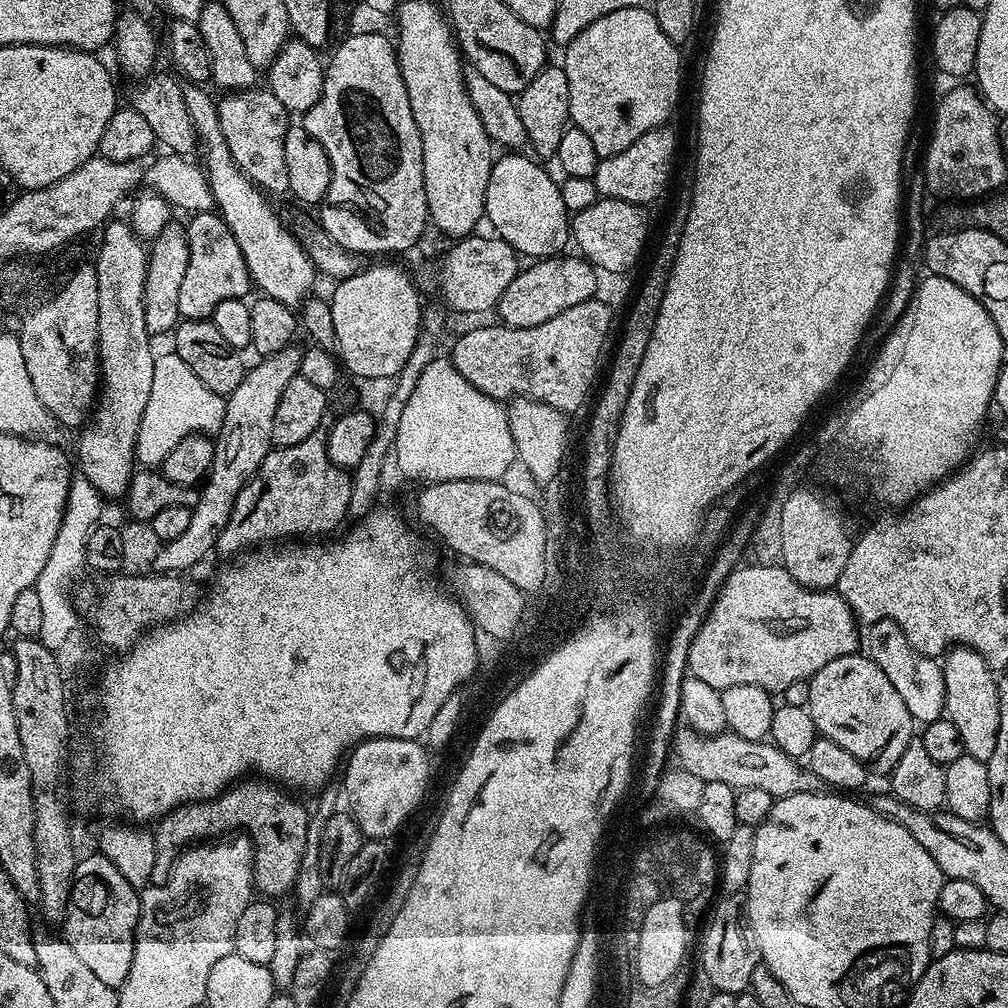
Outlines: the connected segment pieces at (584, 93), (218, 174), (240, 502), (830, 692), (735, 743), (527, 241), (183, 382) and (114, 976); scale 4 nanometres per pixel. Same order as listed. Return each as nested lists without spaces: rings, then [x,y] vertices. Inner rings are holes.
[[[643,8],[614,10],[586,26],[563,49],[562,67],[570,86],[570,120],[590,134],[596,155],[613,156],[630,146],[642,134],[669,123],[680,100],[680,51],[658,26],[655,11]]]
[[[189,80],[180,83],[182,96],[186,101],[186,110],[190,114],[193,126],[195,126],[202,150],[204,148],[206,152],[202,166],[206,177],[208,177],[208,187],[212,192],[213,203],[217,204],[215,207],[218,209],[218,214],[226,222],[227,228],[234,235],[235,241],[238,242],[239,249],[242,250],[243,260],[246,262],[253,285],[257,289],[260,288],[259,291],[263,295],[270,296],[288,307],[297,307],[313,291],[311,288],[315,280],[318,279],[318,273],[312,264],[312,260],[309,259],[308,253],[301,247],[299,240],[296,239],[295,233],[286,224],[282,224],[277,214],[264,200],[266,198],[263,193],[256,189],[254,183],[241,172],[234,162],[229,146],[225,142],[225,135],[222,134],[221,122],[216,108],[217,103],[202,88],[204,87]]]
[[[321,430],[310,434],[310,438],[306,438],[289,448],[273,447],[269,451],[268,457],[260,463],[252,478],[246,482],[246,486],[242,486],[242,490],[234,502],[230,522],[226,522],[220,535],[219,547],[221,549],[240,548],[243,544],[260,546],[265,542],[272,542],[268,540],[287,541],[284,540],[287,536],[320,538],[323,532],[334,531],[343,520],[346,520],[351,486],[352,476],[330,458],[327,431]]]
[[[864,654],[834,658],[834,662],[813,674],[808,685],[810,702],[807,709],[814,718],[817,733],[823,739],[838,742],[838,746],[850,750],[850,754],[873,773],[891,773],[914,738],[914,721],[910,710],[906,710],[906,702],[902,702],[898,690],[890,686],[890,678],[882,674],[879,666]]]
[[[691,729],[679,731],[675,735],[674,754],[679,758],[681,769],[710,781],[724,782],[734,789],[748,788],[764,790],[773,799],[784,799],[796,793],[820,792],[822,785],[811,768],[799,764],[771,742],[742,739],[729,732],[719,736],[705,737]]]
[[[504,154],[497,159],[490,170],[490,178],[486,186],[486,198],[484,199],[484,216],[492,223],[495,235],[504,240],[510,247],[516,249],[521,257],[551,258],[561,251],[564,243],[570,240],[570,213],[563,204],[560,184],[537,162],[531,155]]]
[[[174,354],[157,355],[155,362],[156,369],[150,390],[150,402],[146,406],[144,417],[140,423],[140,433],[136,436],[136,459],[144,466],[163,465],[164,459],[176,449],[178,442],[182,442],[182,438],[193,434],[215,433],[221,422],[224,421],[226,403],[225,397],[215,396],[210,390],[206,390],[206,386],[202,386],[202,382],[198,382],[198,378],[194,378],[190,366],[186,366],[186,362],[182,362],[182,358],[178,358]]]
[[[95,854],[96,856],[88,856],[79,861],[76,865],[76,872],[72,875],[72,892],[68,895],[68,911],[64,914],[64,919],[62,921],[62,929],[64,928],[63,935],[66,937],[69,944],[72,945],[74,954],[78,954],[78,958],[82,958],[82,963],[94,975],[101,980],[101,982],[106,982],[108,988],[120,989],[127,980],[130,974],[130,966],[132,965],[132,959],[134,958],[134,946],[136,945],[136,923],[140,921],[140,898],[137,889],[130,886],[130,882],[126,882],[126,878],[122,878],[122,874],[118,874],[118,870],[114,865],[107,860],[103,854]]]

